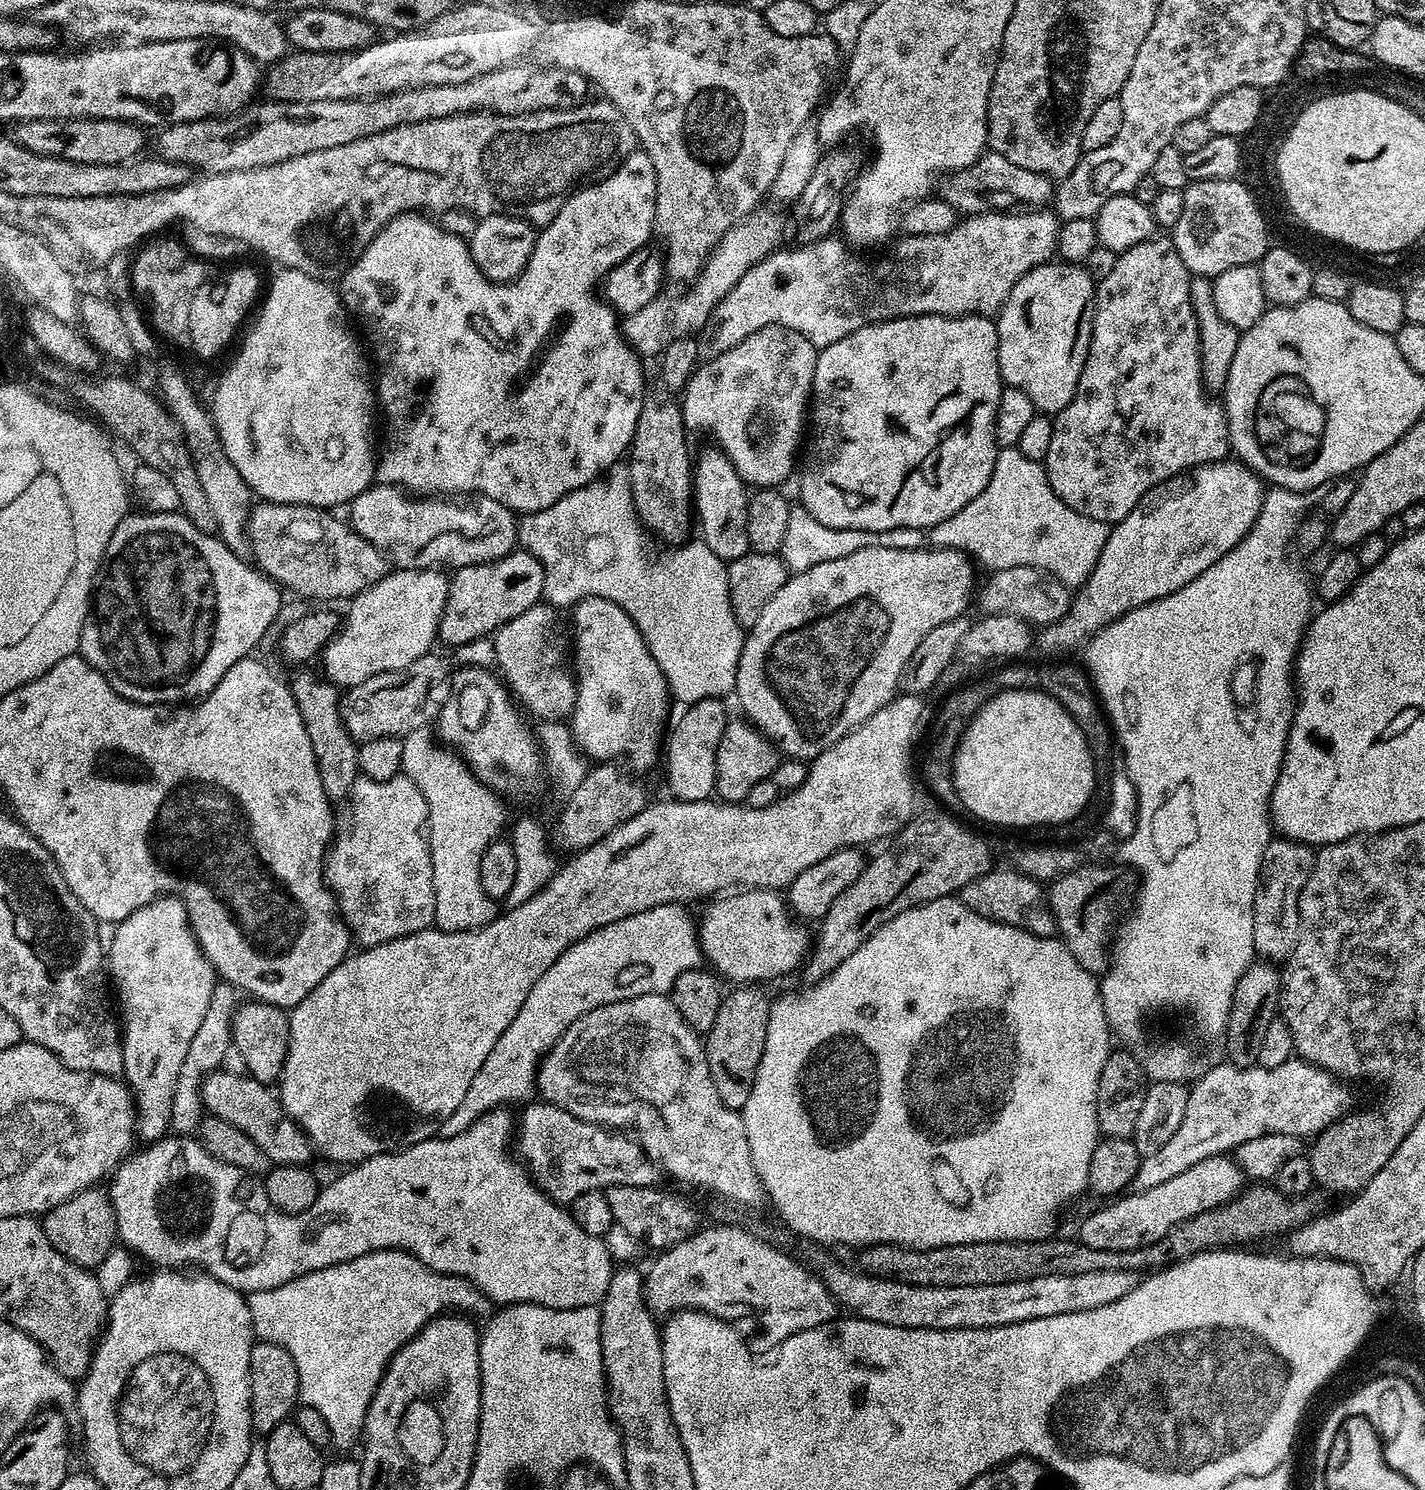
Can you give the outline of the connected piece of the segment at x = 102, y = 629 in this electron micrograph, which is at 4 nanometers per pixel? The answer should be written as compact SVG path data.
M144 510L141 513L141 516L125 515L124 520L118 522L118 530L114 530L114 534L106 546L104 561L100 563L100 569L96 572L96 583L92 589L92 603L82 630L79 655L83 656L84 661L90 666L99 668L100 673L110 682L113 690L118 695L125 696L127 700L132 700L135 704L176 706L181 702L191 701L193 698L207 696L214 690L214 686L218 686L218 682L224 677L226 670L230 670L230 666L234 666L234 662L253 655L257 642L269 635L270 629L276 623L276 616L280 612L282 603L281 589L276 581L269 580L259 568L253 566L247 559L234 555L225 546L219 535L198 530L189 522L188 517L179 511L149 512Z

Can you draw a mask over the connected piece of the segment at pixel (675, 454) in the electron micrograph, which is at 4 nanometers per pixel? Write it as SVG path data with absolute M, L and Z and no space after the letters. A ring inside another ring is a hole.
M660 392L647 393L626 456L626 467L632 483L636 515L641 524L653 537L665 536L668 542L680 542L687 537L684 535L688 527L694 524L694 456L688 453L690 438L684 426L684 416L680 413L680 404L672 401L675 399L671 395Z

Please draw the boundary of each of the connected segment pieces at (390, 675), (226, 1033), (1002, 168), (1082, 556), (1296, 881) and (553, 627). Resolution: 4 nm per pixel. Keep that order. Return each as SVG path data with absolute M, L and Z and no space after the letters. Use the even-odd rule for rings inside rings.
M429 654L410 662L410 666L399 668L396 672L383 672L374 678L366 678L366 682L355 684L347 689L346 698L340 702L340 719L348 728L353 740L363 742L382 736L399 736L401 738L409 732L431 725L448 701L448 694L452 691L452 672L448 664L437 654Z
M227 982L217 983L214 994L210 998L210 1006L204 1015L202 1026L198 1026L198 1034L190 1041L190 1050L186 1050L186 1062L182 1062L182 1070L178 1082L174 1086L173 1102L176 1103L176 1124L171 1131L177 1136L192 1136L199 1129L201 1120L206 1115L204 1099L200 1097L200 1088L210 1072L217 1071L227 1058L233 1047L232 1013L237 1007L237 989Z
M991 150L985 151L969 168L947 173L938 184L939 199L946 201L957 213L970 216L978 216L982 212L1040 210L1051 201L1053 191L1054 184L1049 177L1034 170L1025 170L1022 166L1014 166L1014 162Z
M1013 446L997 451L994 474L990 474L986 490L966 502L958 514L927 529L926 536L935 547L964 552L977 565L985 564L985 569L1030 566L1050 573L1069 589L1076 590L1094 570L1109 531L1109 525L1066 506L1054 494L1043 463L1026 458Z
M1283 838L1269 839L1260 863L1260 880L1254 894L1253 953L1268 962L1287 960L1296 947L1298 898L1312 869L1314 852L1309 845ZM1277 960L1277 961L1276 961Z
M541 602L535 604L517 617L510 618L494 633L496 646L495 667L502 677L503 683L524 702L525 706L537 716L537 721L563 721L572 711L572 701L576 691L574 672L571 667L564 665L564 632L556 621L555 607Z

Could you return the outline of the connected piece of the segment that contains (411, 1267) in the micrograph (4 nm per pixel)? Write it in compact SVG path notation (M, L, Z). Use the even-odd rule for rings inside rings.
M383 1248L377 1252L367 1252L353 1260L347 1260L334 1266L326 1266L322 1270L314 1270L286 1282L282 1286L274 1286L266 1290L249 1292L246 1296L250 1318L252 1319L252 1330L257 1341L265 1340L271 1344L282 1346L294 1358L294 1366L298 1366L298 1386L300 1387L299 1403L303 1406L318 1410L325 1418L329 1426L329 1438L331 1447L334 1448L352 1448L361 1443L364 1434L364 1419L366 1410L372 1401L372 1395L376 1392L378 1382L384 1376L384 1367L390 1362L392 1355L397 1352L410 1338L417 1336L424 1329L428 1321L435 1316L447 1313L449 1310L455 1310L460 1314L473 1314L472 1312L484 1312L490 1308L490 1301L470 1283L469 1280L463 1280L457 1276L447 1276L441 1272L430 1270L416 1256L410 1252L402 1252L399 1248Z

